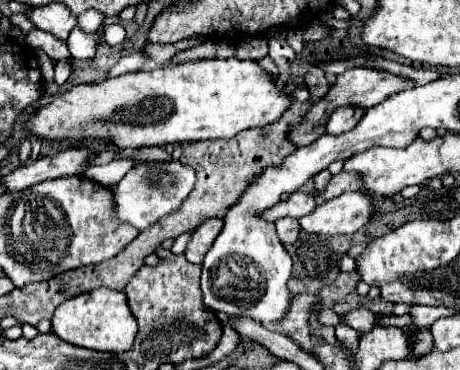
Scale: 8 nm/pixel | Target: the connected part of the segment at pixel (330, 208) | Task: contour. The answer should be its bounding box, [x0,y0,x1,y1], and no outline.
[299,191,371,235]

